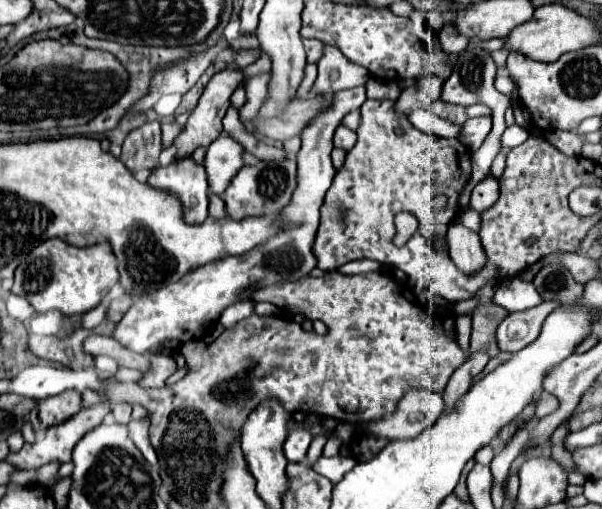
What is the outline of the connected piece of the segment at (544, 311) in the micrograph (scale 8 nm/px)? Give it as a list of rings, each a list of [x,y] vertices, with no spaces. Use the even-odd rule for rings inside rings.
[[[558,300],[542,302],[536,308],[524,310],[524,312],[512,312],[508,314],[496,332],[496,342],[500,352],[518,352],[520,348],[528,346],[538,334],[544,318],[558,306]]]

